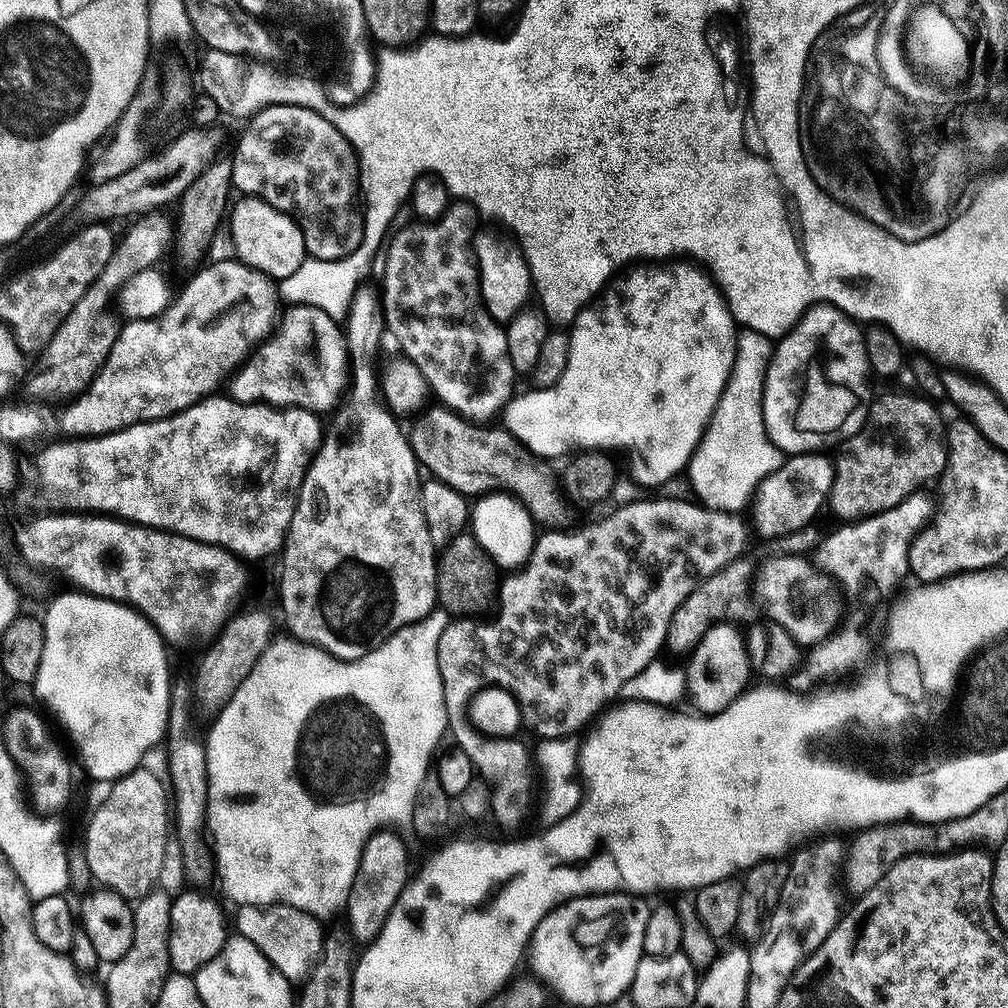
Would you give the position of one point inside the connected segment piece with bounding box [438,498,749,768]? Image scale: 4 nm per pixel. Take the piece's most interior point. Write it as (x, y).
(591, 608)

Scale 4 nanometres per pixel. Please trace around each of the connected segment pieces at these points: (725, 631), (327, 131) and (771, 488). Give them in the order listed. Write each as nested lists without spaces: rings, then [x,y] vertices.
[[[721,622],[706,630],[704,637],[691,649],[690,655],[692,657],[689,658],[688,664],[686,663],[686,692],[690,700],[692,696],[692,704],[696,707],[693,709],[697,713],[711,714],[726,710],[726,706],[738,699],[749,687],[748,679],[753,679],[754,669],[749,656],[748,641],[745,633],[740,633],[732,622]]]
[[[269,104],[247,121],[236,144],[232,162],[232,187],[237,193],[256,196],[270,202],[295,220],[302,230],[305,253],[314,260],[341,260],[358,246],[364,237],[364,218],[358,207],[358,169],[356,155],[346,138],[322,114],[297,104]]]
[[[823,451],[797,452],[789,455],[784,463],[774,470],[756,488],[754,503],[750,512],[753,512],[751,523],[764,536],[779,538],[790,534],[799,528],[807,528],[820,512],[820,507],[828,504],[828,496],[832,492],[834,482],[835,463],[828,460]]]

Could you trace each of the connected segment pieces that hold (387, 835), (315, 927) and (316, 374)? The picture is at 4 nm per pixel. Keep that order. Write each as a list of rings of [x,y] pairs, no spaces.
[[[378,830],[368,839],[358,862],[352,888],[348,891],[346,913],[352,923],[350,931],[360,942],[370,942],[380,933],[390,910],[394,910],[394,902],[398,902],[398,894],[402,894],[410,879],[408,848],[398,833],[388,831]]]
[[[242,904],[235,911],[235,931],[254,942],[254,946],[266,954],[272,967],[279,970],[288,981],[303,981],[320,957],[325,934],[321,921],[308,912],[285,904],[269,904],[267,908]]]
[[[293,304],[279,313],[278,323],[271,335],[256,344],[244,362],[232,372],[226,384],[226,392],[233,400],[243,404],[271,404],[328,414],[339,405],[349,380],[348,343],[344,340],[341,325],[330,314],[326,314],[326,310]]]

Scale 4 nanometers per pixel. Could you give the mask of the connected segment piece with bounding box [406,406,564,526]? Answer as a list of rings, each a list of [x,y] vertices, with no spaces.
[[[425,407],[415,417],[417,420],[413,422],[412,429],[409,427],[406,432],[416,462],[425,473],[469,498],[507,490],[527,506],[533,521],[541,525],[544,523],[544,526],[559,525],[556,523],[564,508],[558,480],[555,475],[552,477],[551,470],[544,465],[547,463],[541,457],[532,455],[530,449],[515,440],[503,426],[488,428],[492,426],[481,426],[466,420],[450,408],[435,407]]]

